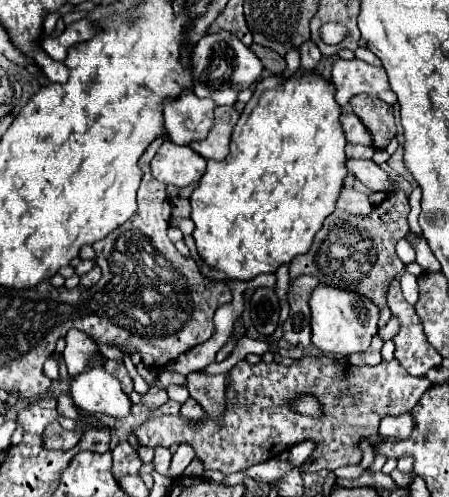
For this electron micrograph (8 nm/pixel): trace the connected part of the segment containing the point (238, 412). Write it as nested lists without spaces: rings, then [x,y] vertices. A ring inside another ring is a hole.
[[[304,356],[292,366],[282,366],[278,362],[272,362],[272,364],[258,362],[252,366],[246,360],[242,360],[230,370],[230,382],[226,386],[226,410],[220,422],[212,418],[204,418],[200,422],[188,422],[182,416],[160,416],[160,418],[146,420],[144,424],[136,426],[132,432],[140,446],[154,448],[155,471],[171,480],[173,478],[169,473],[169,467],[172,453],[169,448],[162,446],[172,446],[172,444],[182,444],[182,442],[190,444],[192,448],[196,446],[196,456],[202,460],[204,470],[220,470],[222,474],[232,474],[248,466],[260,464],[264,460],[270,460],[304,440],[312,440],[316,442],[316,448],[310,454],[312,456],[310,464],[304,466],[304,470],[312,474],[320,470],[336,470],[348,464],[360,464],[362,450],[356,448],[358,440],[362,436],[366,438],[378,432],[378,422],[380,422],[378,418],[400,416],[400,414],[410,412],[418,404],[422,392],[426,392],[428,388],[430,388],[430,382],[426,378],[410,376],[398,364],[398,360],[380,362],[378,366],[352,366],[352,364],[344,364],[342,360],[334,360],[330,356],[322,356],[322,358]],[[296,396],[314,396],[322,404],[324,416],[312,418],[312,416],[302,416],[294,412],[290,406],[294,404]]]

